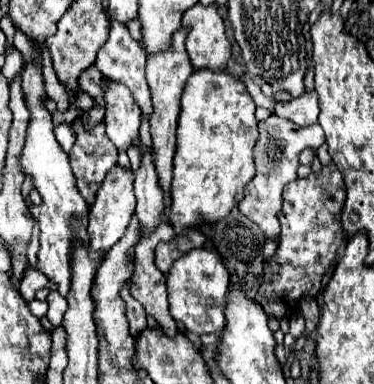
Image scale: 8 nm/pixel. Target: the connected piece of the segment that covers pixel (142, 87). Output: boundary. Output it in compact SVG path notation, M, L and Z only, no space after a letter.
M111 21L111 31L109 31L109 37L105 41L105 45L99 49L97 53L97 61L95 61L95 67L109 79L113 81L119 81L123 85L127 85L137 101L137 105L141 107L143 115L149 117L151 115L151 95L149 95L149 85L145 81L145 61L147 61L147 55L145 51L141 49L141 45L129 35L127 27L125 25L117 25L115 21Z

